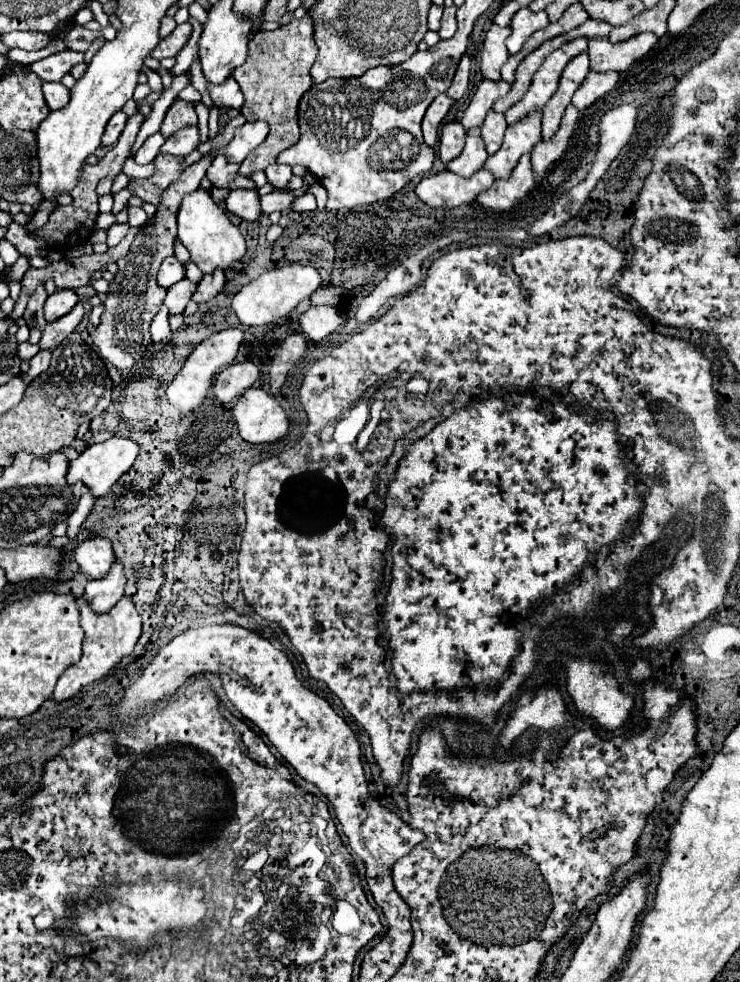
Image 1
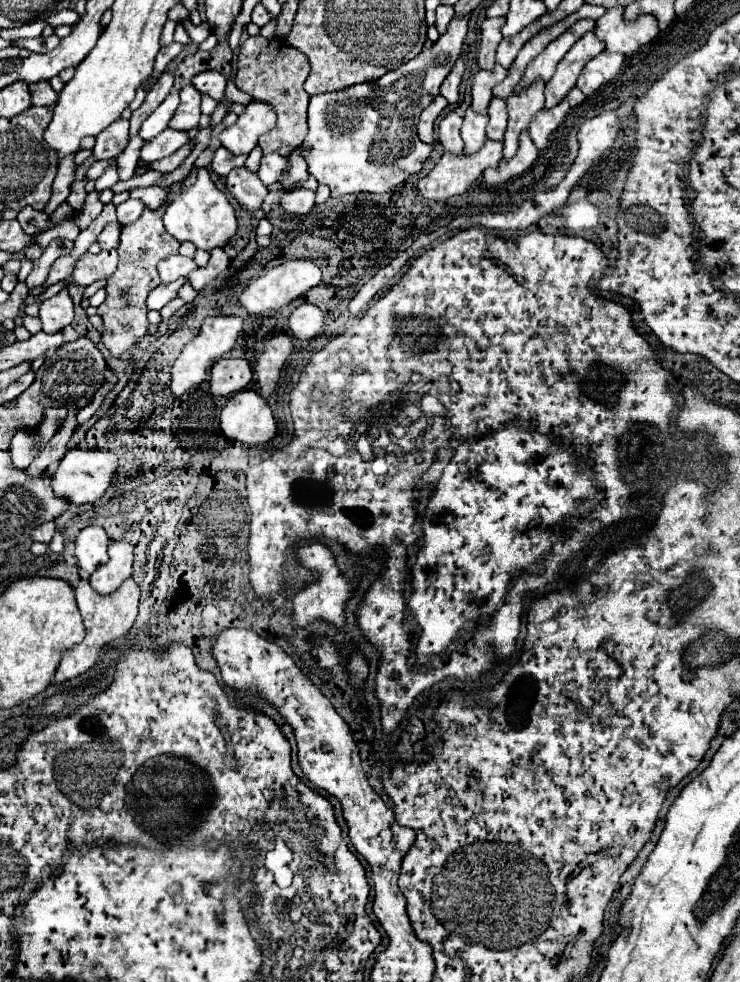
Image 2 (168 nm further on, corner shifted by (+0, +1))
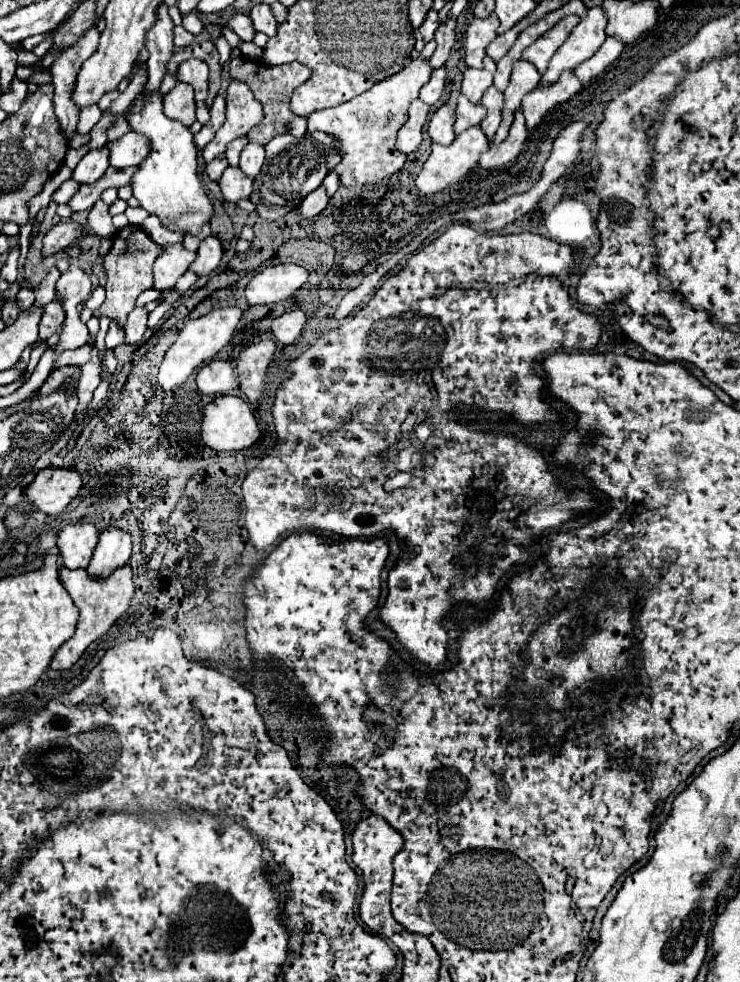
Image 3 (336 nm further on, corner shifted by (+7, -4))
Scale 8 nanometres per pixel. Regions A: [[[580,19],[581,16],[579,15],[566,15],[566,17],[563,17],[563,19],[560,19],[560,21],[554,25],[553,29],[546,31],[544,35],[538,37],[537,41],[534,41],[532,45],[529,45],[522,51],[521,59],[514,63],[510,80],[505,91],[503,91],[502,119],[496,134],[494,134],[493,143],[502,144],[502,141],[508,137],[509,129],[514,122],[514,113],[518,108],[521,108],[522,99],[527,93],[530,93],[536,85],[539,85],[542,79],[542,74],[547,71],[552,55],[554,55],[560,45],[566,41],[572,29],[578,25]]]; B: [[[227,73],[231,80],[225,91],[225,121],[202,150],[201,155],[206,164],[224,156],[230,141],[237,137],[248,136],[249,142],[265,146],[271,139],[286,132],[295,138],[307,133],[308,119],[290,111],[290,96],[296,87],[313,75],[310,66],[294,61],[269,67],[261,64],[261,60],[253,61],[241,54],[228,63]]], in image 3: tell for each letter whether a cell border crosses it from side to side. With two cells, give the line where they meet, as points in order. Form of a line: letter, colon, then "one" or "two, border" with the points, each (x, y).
A: two, border (521, 59), (529, 60), (541, 74)
B: two, border (231, 79), (245, 83), (261, 104), (261, 121), (247, 133), (248, 135)

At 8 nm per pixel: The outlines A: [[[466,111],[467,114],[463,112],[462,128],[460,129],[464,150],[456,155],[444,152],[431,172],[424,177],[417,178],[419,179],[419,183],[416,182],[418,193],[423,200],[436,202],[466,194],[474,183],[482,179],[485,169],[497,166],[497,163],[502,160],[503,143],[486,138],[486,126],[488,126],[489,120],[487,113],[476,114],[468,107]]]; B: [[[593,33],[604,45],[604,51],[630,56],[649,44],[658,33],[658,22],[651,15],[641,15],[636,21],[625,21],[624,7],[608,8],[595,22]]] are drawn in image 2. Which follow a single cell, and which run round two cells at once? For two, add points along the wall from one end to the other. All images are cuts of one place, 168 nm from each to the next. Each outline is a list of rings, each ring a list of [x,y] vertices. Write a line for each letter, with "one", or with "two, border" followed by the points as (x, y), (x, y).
A: two, border (488, 139), (478, 151), (469, 154), (461, 153)
B: one

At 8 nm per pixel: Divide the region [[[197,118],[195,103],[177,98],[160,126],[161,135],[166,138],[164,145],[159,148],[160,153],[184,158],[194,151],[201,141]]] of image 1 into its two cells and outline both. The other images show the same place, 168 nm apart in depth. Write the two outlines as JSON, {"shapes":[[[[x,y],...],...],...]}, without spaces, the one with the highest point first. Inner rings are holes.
{"shapes":[[[[177,98],[173,105],[169,107],[160,126],[160,133],[165,138],[169,138],[177,130],[188,126],[197,126],[197,113],[195,112],[195,103]]],[[[188,126],[177,130],[169,138],[166,138],[164,145],[159,148],[160,153],[170,153],[179,158],[184,158],[197,148],[199,139],[197,126]]]]}

